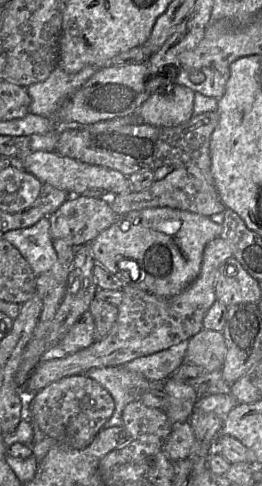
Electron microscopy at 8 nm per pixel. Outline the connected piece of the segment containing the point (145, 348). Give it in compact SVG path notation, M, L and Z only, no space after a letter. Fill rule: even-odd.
M217 237L204 248L198 277L180 294L164 298L135 287L124 287L123 300L117 307L117 320L108 335L74 353L53 353L45 357L28 378L25 391L33 394L64 377L86 374L94 368L122 366L136 358L155 354L190 339L203 329L204 316L216 301L215 280L219 268L230 257L233 257L230 245Z

